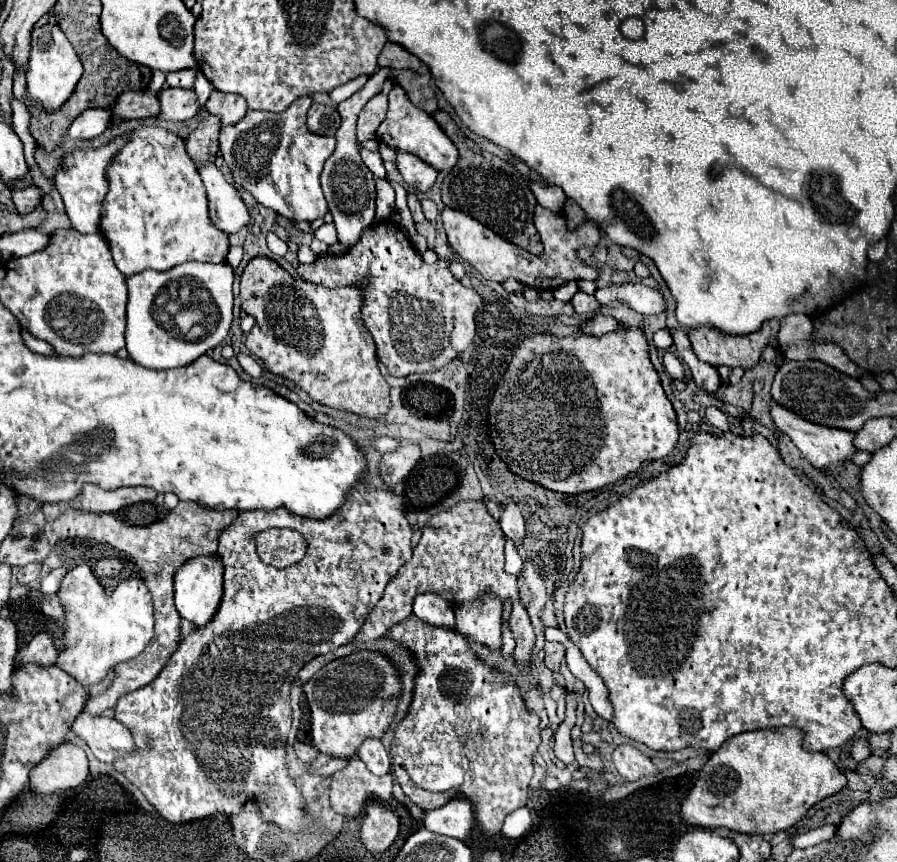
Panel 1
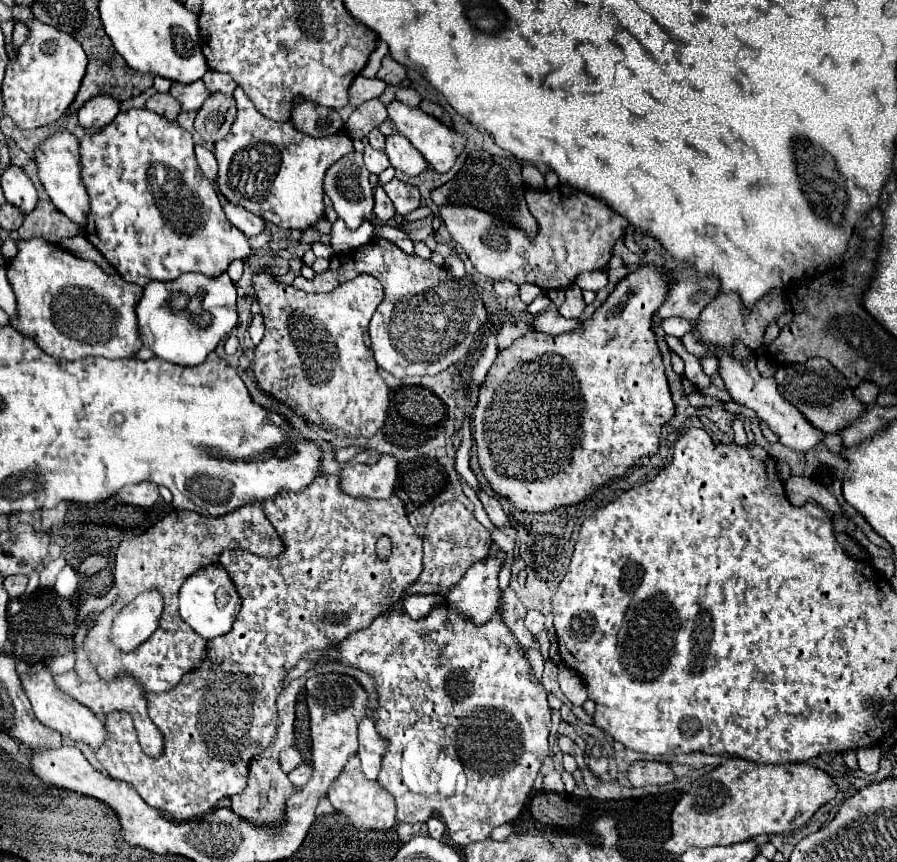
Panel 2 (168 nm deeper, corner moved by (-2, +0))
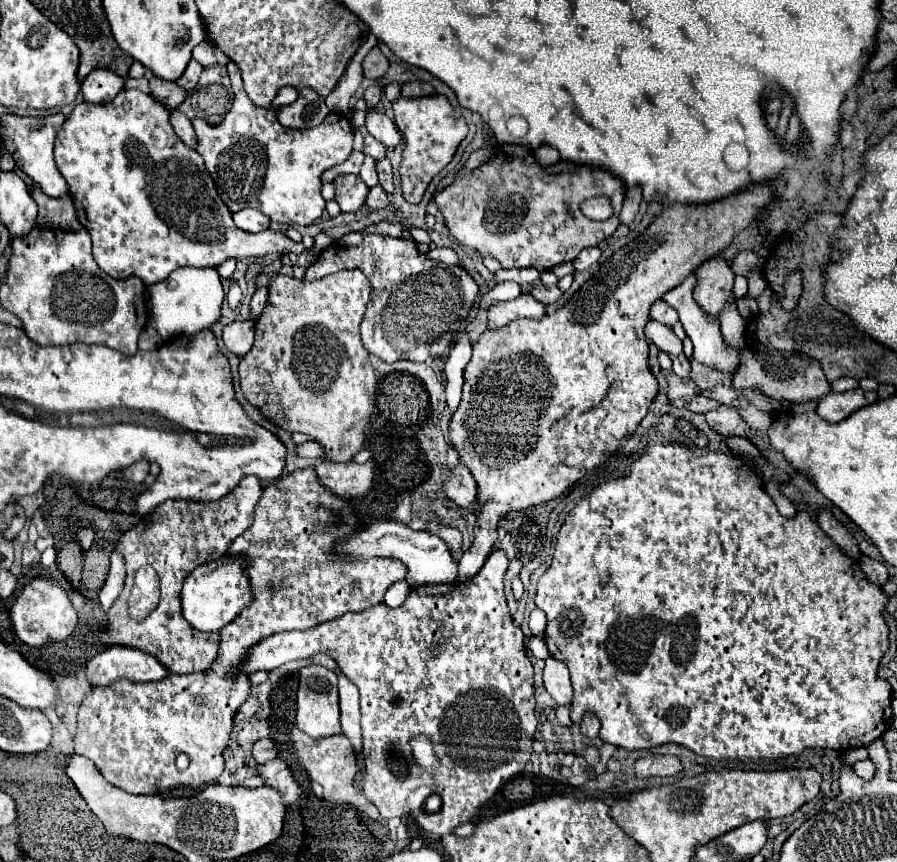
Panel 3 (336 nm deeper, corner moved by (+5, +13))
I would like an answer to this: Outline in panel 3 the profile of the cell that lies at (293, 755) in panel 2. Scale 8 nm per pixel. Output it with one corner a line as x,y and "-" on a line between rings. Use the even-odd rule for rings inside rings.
259,739
259,741
255,743
255,747
251,747
251,755
253,755
253,759
255,759
259,765
263,765
263,763
267,763
267,761
271,761
271,759
277,757
275,743
273,743
271,739

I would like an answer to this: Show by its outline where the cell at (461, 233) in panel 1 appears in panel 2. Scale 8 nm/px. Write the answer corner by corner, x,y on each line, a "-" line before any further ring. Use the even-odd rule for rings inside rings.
566,184
552,190
526,190
526,202
538,222
536,240
528,240
518,228
492,218
490,214
466,206
442,206
440,216
474,268
492,280
510,280
514,284
536,284
542,290
564,290
576,276
590,270
608,270
610,250
624,236
628,222
612,212
602,200
596,200

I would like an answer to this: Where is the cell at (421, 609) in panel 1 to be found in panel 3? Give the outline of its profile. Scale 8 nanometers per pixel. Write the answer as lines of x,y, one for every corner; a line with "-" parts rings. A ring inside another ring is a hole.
397,581
395,585
391,585
391,587
387,589
387,593
385,593
385,597
383,597
383,603
385,603
387,607
395,609
395,607
403,605
403,601
405,601
407,595
409,595
409,591
411,591
411,587
407,585
407,581

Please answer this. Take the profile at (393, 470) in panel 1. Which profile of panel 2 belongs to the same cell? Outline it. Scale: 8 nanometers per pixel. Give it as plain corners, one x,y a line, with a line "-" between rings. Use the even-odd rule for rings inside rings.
384,454
376,464
346,466
340,478
342,490
350,496
390,498
398,480
398,458

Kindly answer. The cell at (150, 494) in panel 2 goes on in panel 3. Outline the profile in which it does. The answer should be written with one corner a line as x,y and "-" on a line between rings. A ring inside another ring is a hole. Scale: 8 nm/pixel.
141,459
141,461
133,463
131,467
123,469
125,479
131,481
131,483
143,483
145,477
147,477
147,473
149,473
149,461
145,461
145,459

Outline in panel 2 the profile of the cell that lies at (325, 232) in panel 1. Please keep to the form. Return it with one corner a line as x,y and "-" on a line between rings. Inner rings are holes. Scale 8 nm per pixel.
336,220
330,230
330,246
336,254
348,254
366,244
374,236
374,230
376,224
372,220
364,220
356,230
348,230
342,220

